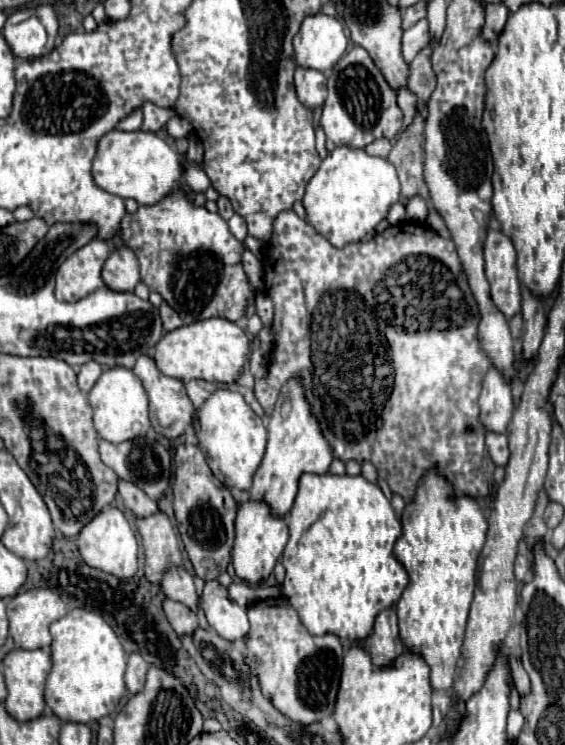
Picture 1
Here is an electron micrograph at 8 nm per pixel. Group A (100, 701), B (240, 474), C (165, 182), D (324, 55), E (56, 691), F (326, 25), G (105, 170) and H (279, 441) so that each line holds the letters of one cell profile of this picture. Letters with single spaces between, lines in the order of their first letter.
A E
B
C G
D F
H

